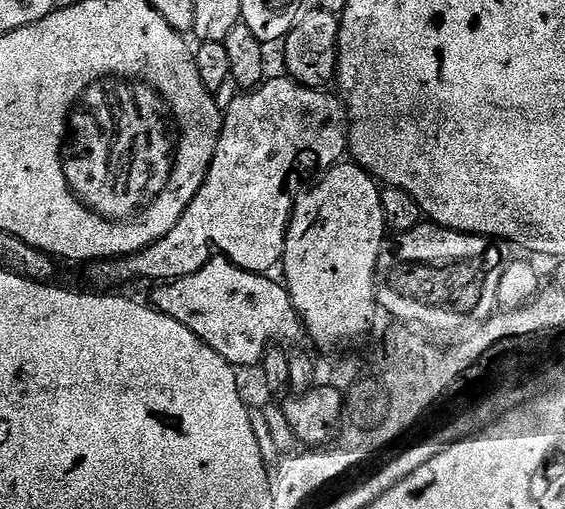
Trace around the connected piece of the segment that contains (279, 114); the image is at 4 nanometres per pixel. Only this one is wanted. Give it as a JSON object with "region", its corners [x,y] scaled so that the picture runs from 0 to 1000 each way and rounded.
{"region":[[[513,151],[499,153],[501,155],[474,153],[471,159],[460,163],[450,177],[423,183],[423,189],[419,189],[404,210],[400,204],[391,269],[384,277],[384,301],[370,324],[370,340],[363,348],[363,356],[356,363],[349,387],[342,387],[335,411],[327,411],[320,434],[313,434],[313,442],[306,442],[306,450],[299,450],[299,458],[292,458],[292,466],[285,466],[276,477],[265,477],[255,493],[241,493],[237,501],[219,501],[207,509],[177,509],[163,515],[159,523],[152,527],[152,532],[156,530],[154,548],[168,562],[163,566],[211,568],[216,556],[232,556],[237,548],[301,552],[304,548],[319,548],[320,544],[335,544],[342,536],[349,536],[349,528],[356,528],[368,513],[382,507],[382,503],[404,509],[407,517],[435,532],[480,536],[485,525],[488,530],[488,527],[496,523],[501,491],[504,489],[504,473],[508,472],[508,452],[515,440],[515,420],[522,409],[526,389],[522,344],[559,342],[558,346],[563,346],[566,340],[577,340],[582,330],[602,318],[618,297],[614,285],[614,212],[607,208],[605,193],[584,177],[542,171],[540,167],[522,161],[522,157]]]}

